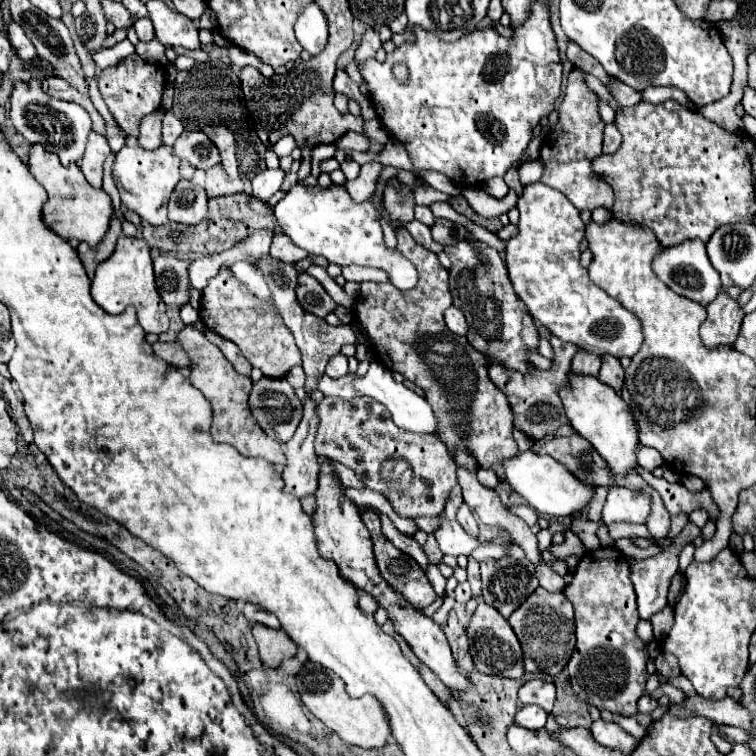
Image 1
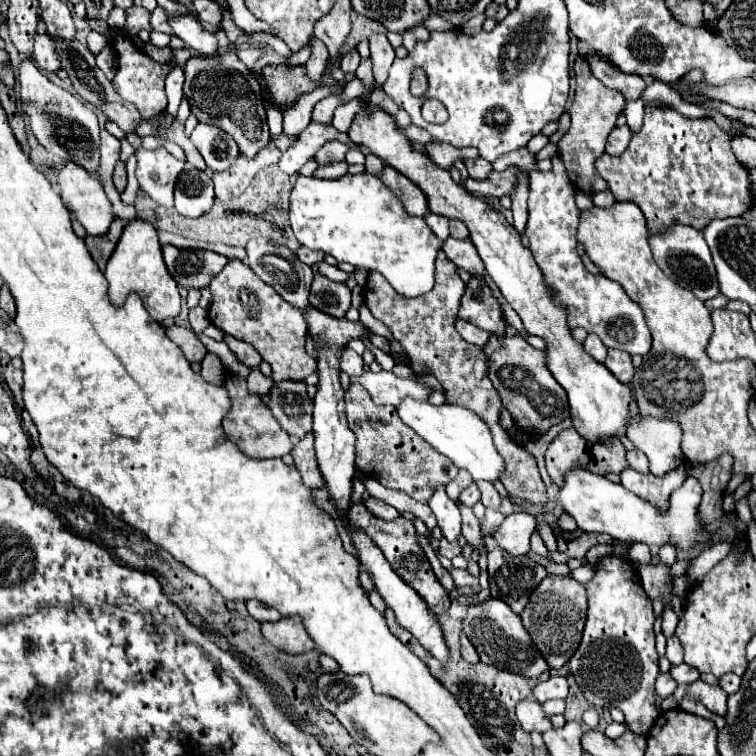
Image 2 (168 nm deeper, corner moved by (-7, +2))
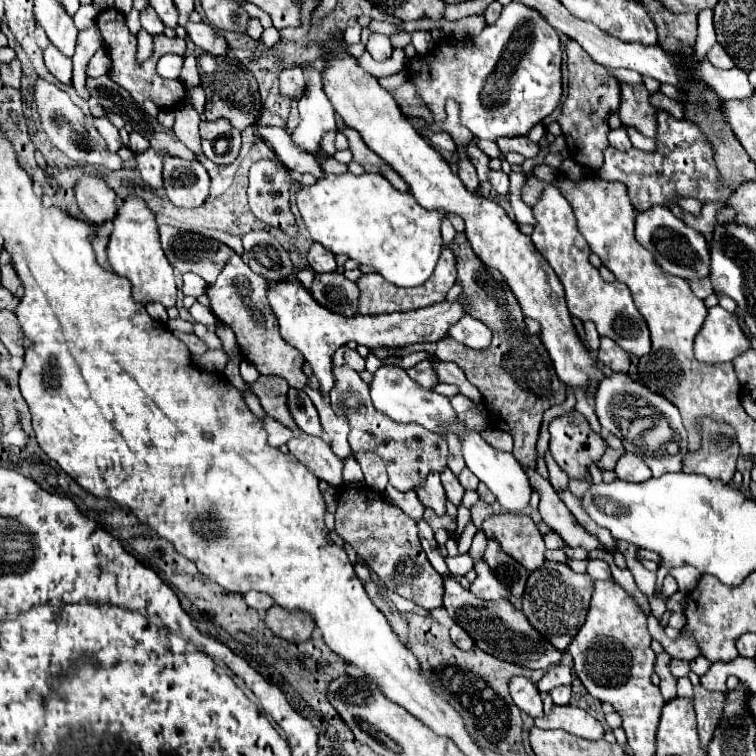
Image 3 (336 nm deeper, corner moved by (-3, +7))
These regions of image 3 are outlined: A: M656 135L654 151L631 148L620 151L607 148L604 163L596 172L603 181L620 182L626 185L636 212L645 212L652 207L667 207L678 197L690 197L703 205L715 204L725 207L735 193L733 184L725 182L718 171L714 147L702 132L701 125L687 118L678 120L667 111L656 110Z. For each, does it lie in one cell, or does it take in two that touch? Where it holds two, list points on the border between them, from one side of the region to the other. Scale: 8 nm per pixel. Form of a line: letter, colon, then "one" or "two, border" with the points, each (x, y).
A: one

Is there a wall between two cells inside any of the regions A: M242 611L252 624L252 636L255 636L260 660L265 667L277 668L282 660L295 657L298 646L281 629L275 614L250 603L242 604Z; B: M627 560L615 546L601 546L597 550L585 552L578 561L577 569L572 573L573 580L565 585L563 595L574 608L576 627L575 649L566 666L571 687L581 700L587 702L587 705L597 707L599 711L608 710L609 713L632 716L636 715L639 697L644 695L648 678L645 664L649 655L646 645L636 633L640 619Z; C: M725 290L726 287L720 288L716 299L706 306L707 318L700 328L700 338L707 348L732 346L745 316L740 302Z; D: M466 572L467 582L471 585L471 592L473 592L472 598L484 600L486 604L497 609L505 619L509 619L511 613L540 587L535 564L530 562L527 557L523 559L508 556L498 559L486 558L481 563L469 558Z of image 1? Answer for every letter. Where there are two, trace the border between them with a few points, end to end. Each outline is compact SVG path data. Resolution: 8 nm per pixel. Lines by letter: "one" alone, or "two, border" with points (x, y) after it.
A: two, border (252, 624), (254, 622), (263, 623), (274, 629), (280, 629)
B: one
C: one
D: two, border (480, 563), (479, 577), (481, 580), (482, 599)

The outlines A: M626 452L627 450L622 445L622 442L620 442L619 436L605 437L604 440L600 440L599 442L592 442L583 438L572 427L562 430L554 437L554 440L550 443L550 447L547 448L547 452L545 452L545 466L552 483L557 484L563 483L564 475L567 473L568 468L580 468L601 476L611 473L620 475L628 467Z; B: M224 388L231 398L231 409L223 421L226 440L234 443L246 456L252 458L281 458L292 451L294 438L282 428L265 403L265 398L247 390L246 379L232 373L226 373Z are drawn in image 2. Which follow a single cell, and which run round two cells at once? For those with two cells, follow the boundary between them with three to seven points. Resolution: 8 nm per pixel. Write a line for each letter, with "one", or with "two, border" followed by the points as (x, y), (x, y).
A: one
B: one

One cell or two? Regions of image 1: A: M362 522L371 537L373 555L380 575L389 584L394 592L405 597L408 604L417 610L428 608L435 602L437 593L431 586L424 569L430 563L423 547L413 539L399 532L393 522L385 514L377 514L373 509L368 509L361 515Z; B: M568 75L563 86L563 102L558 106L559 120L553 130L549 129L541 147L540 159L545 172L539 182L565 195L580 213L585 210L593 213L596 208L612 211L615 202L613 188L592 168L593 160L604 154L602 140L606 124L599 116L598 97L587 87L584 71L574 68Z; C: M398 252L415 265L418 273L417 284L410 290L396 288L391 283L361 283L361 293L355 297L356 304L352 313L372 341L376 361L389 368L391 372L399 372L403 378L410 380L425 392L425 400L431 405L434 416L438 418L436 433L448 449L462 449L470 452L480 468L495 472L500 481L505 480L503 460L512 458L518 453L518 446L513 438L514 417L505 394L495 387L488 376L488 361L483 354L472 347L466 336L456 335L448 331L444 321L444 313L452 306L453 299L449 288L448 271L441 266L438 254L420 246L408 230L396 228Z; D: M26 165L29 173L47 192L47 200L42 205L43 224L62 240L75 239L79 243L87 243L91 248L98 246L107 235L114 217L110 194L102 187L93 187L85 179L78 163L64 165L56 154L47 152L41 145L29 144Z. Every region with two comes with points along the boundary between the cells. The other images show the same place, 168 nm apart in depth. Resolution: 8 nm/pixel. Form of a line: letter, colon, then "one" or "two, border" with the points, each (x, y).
A: two, border (379, 514), (382, 533), (423, 569)
B: one
C: one
D: one

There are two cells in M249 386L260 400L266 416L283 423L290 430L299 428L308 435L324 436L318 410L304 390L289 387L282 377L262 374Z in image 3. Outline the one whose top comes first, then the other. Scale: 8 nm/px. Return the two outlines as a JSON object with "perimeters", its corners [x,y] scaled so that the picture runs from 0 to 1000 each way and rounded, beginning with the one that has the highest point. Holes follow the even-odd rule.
{"perimeters":[[[[344,495],[344,500],[329,511],[332,519],[344,529],[352,550],[374,560],[384,569],[393,566],[380,540],[382,507],[378,503],[364,496]]],[[[382,512],[382,517],[380,517],[380,540],[390,562],[401,573],[421,578],[429,577],[421,542],[402,516]]]]}

